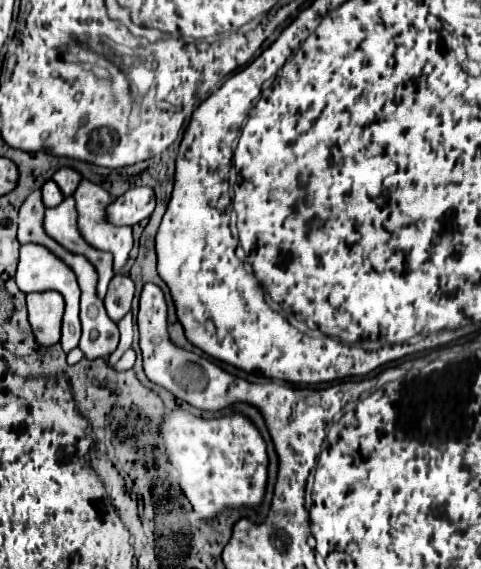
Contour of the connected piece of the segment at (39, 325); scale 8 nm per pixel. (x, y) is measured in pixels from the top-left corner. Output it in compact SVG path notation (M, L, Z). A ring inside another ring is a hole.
M32 292L26 296L28 322L40 346L52 346L60 340L60 324L64 312L64 298L60 292Z

